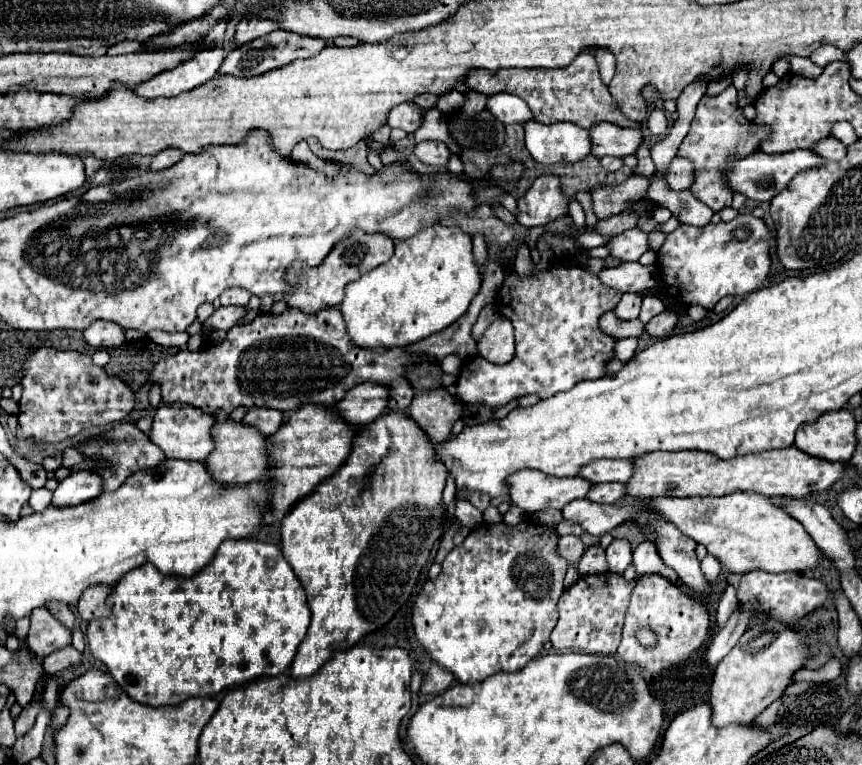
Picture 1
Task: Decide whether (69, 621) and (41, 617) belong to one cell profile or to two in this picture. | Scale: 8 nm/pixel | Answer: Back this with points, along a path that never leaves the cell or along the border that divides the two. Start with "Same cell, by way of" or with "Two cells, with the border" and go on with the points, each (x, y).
Two cells, with the border (45, 607), (57, 620), (60, 620), (69, 630), (72, 630)

